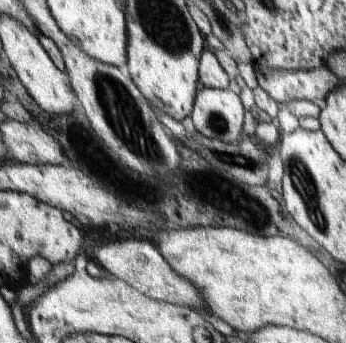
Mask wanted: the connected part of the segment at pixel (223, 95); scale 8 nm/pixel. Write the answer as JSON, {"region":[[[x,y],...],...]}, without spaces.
{"region":[[[198,86],[194,108],[190,112],[194,130],[210,140],[236,144],[242,136],[244,104],[240,96],[226,90]]]}

